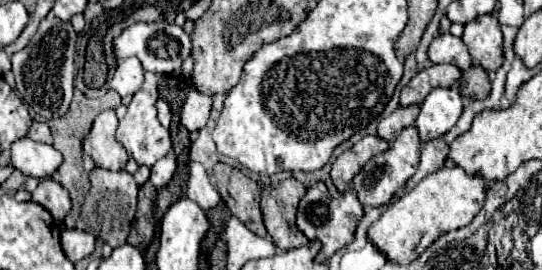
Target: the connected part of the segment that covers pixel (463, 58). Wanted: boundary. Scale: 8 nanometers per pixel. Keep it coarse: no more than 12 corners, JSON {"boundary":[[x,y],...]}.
{"boundary":[[443,33],[433,39],[429,59],[461,71],[473,63],[463,39]]}

